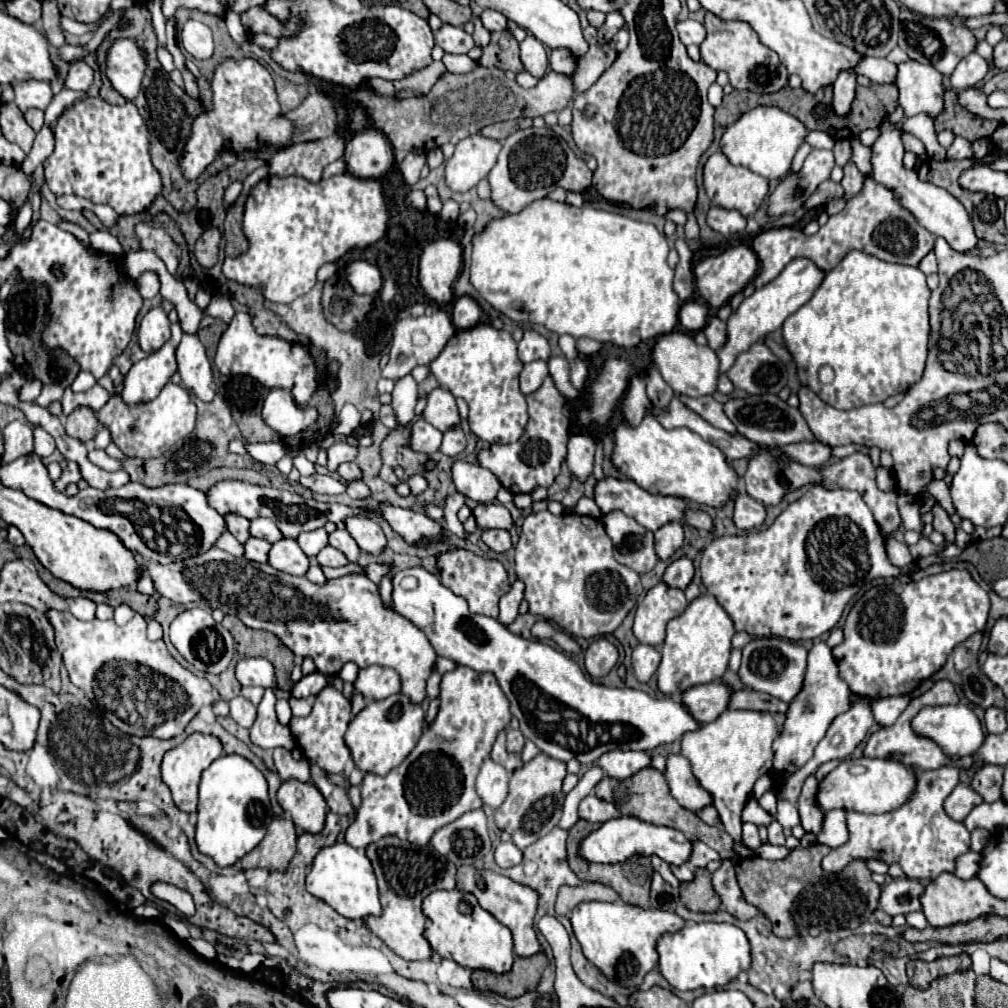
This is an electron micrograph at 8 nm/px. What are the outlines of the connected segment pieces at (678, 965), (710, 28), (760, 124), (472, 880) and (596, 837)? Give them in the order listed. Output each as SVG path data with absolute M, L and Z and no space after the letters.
M685 924L679 932L663 934L657 940L659 952L659 972L675 990L715 990L719 986L729 984L737 978L737 974L749 968L749 940L745 932L733 924Z
M707 12L705 22L707 38L701 42L701 62L711 66L713 70L725 70L729 74L729 82L735 90L751 90L751 92L777 92L787 84L787 70L777 60L777 54L763 46L757 34L751 30L747 22L725 22L715 14Z
M757 106L725 128L719 146L731 164L747 166L755 174L771 180L771 178L783 178L789 174L793 154L803 144L805 134L807 134L807 128L797 118L785 114L775 106Z
M459 866L457 868L457 890L461 892L471 892L479 904L491 912L501 924L505 924L511 934L513 934L513 952L517 956L533 956L541 950L539 942L537 942L537 934L533 928L533 920L535 920L535 912L537 912L537 892L521 886L493 870L471 870L469 866Z
M619 816L615 820L607 820L597 830L593 830L579 846L579 856L595 864L617 864L617 862L625 862L631 856L659 856L667 864L679 866L687 862L689 854L691 854L691 840L683 832L675 828L653 826L633 816Z

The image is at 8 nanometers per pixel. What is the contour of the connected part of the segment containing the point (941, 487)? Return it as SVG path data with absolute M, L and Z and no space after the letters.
M933 478L933 480L927 484L927 490L929 490L930 495L939 500L941 507L949 512L949 514L955 514L949 488L946 483L943 482L943 480L937 480L937 478Z

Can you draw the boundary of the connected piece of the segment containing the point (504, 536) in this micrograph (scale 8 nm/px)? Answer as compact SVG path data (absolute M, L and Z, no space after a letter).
M483 530L481 540L493 552L507 552L511 548L511 536L509 536L507 530Z

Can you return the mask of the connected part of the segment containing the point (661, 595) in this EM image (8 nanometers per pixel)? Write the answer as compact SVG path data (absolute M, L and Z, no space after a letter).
M663 582L653 586L643 602L637 606L633 634L641 644L659 648L665 638L665 626L669 620L681 616L689 602L681 590L669 588Z

